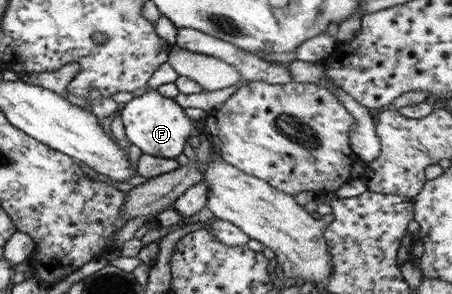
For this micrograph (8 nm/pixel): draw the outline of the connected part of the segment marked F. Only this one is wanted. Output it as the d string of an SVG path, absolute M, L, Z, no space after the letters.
M146 89L134 96L121 110L120 118L125 137L131 145L139 147L142 153L153 157L175 159L182 153L185 140L195 133L193 121L188 119L173 98L163 97L157 90Z

